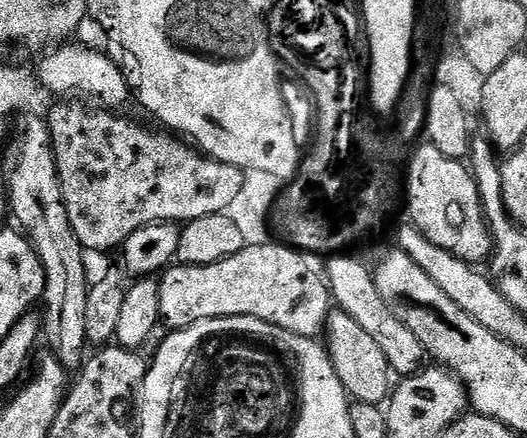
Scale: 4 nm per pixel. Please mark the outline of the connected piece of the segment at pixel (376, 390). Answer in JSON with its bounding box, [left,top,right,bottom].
[324,310,392,405]

